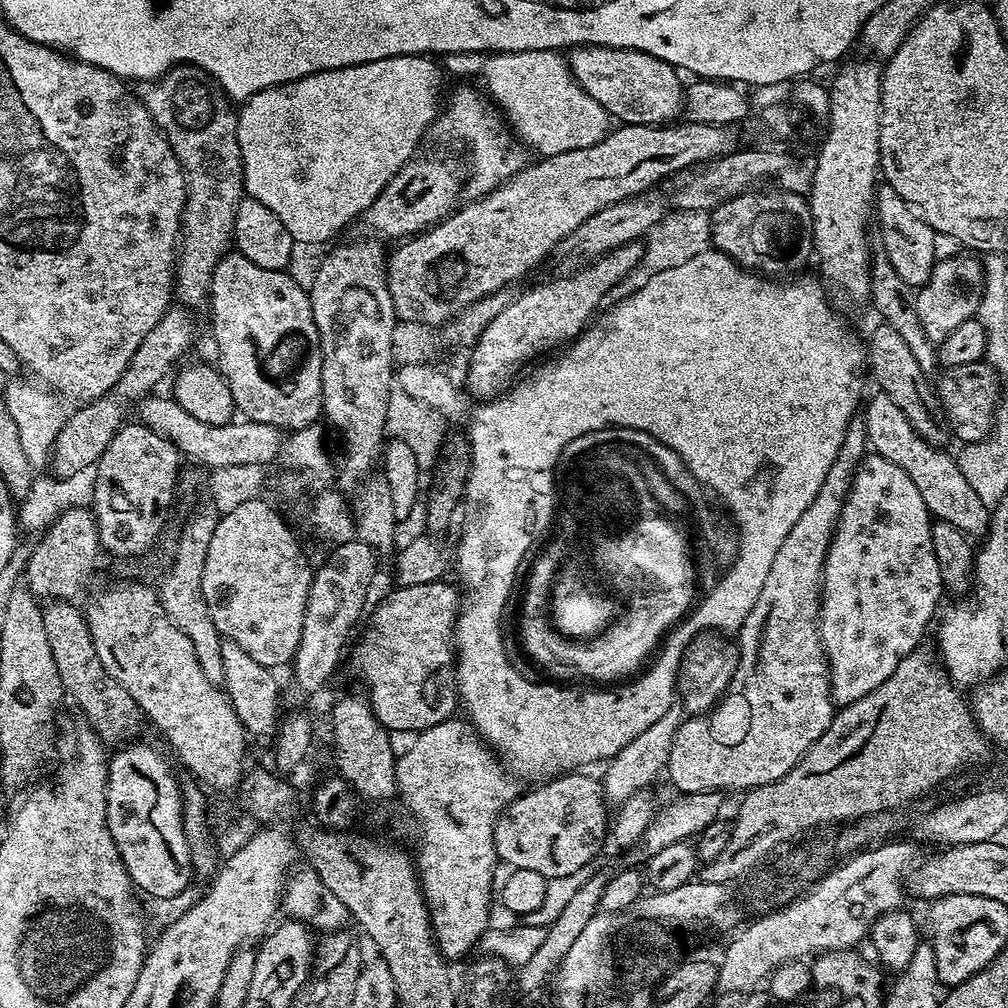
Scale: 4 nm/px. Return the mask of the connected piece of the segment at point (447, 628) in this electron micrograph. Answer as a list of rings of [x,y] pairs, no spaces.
[[[438,579],[424,585],[394,587],[393,592],[373,610],[372,621],[352,656],[353,666],[360,668],[360,676],[368,687],[366,699],[372,705],[373,717],[389,733],[415,734],[430,726],[438,726],[438,722],[451,720],[457,715],[454,641],[462,596],[455,583],[446,583],[443,579]]]

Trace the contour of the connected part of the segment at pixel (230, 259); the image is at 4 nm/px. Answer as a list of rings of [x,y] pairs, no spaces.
[[[229,250],[214,266],[210,282],[212,304],[212,336],[220,355],[218,367],[228,379],[230,394],[234,394],[236,411],[243,419],[253,420],[281,430],[309,428],[321,419],[324,411],[322,398],[322,362],[318,326],[314,322],[308,292],[284,270],[266,270],[254,266],[241,252]]]

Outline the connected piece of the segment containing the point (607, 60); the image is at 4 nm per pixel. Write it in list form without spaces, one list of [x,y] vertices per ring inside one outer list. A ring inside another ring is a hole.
[[[597,44],[577,46],[567,53],[566,61],[572,76],[580,84],[582,90],[601,104],[609,116],[626,124],[659,124],[667,125],[681,115],[684,106],[685,85],[680,85],[681,73],[672,65],[662,62],[662,58],[654,58],[654,54],[639,52],[633,48],[603,48]]]

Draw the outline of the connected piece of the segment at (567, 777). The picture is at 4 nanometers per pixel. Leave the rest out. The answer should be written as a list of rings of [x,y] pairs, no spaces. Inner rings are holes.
[[[583,771],[569,772],[556,779],[541,783],[533,792],[525,791],[516,797],[501,812],[494,826],[494,846],[497,857],[508,863],[509,869],[535,870],[550,882],[564,880],[575,872],[580,872],[596,856],[600,839],[605,838],[610,828],[610,804],[604,796],[604,785],[592,776],[583,776]]]

